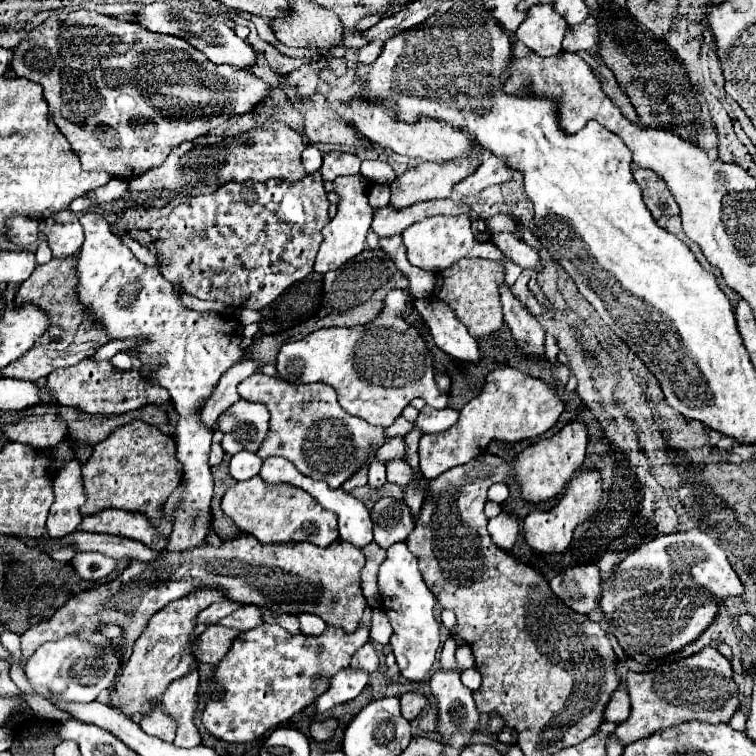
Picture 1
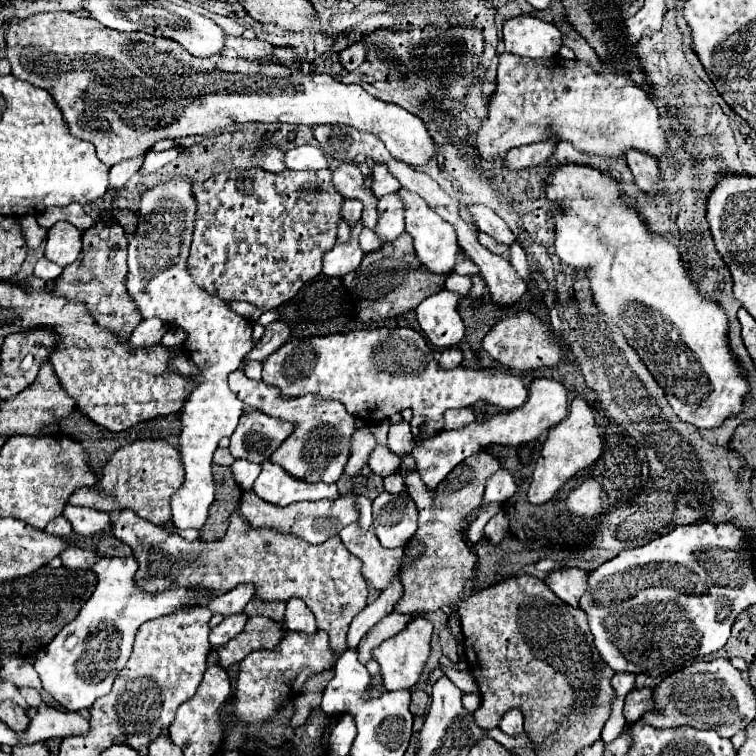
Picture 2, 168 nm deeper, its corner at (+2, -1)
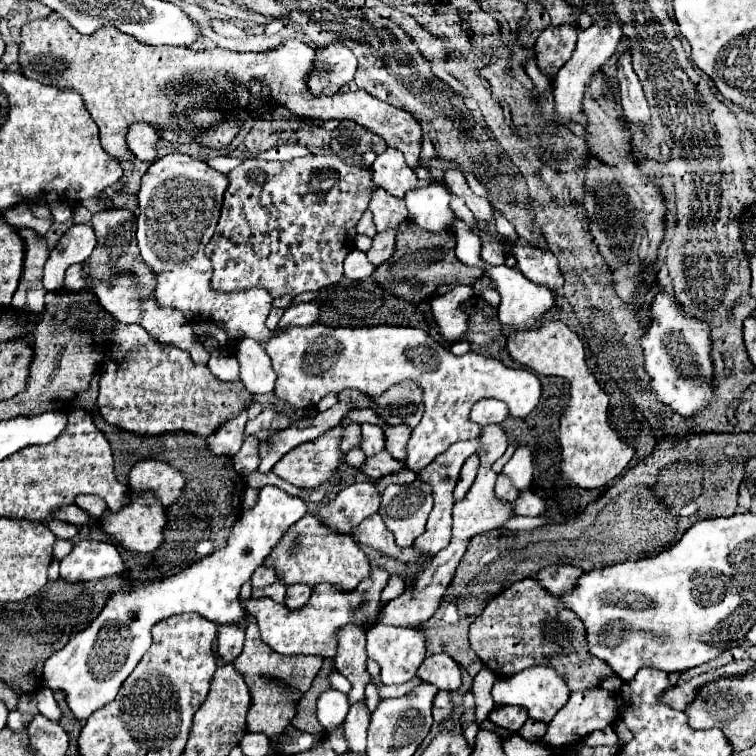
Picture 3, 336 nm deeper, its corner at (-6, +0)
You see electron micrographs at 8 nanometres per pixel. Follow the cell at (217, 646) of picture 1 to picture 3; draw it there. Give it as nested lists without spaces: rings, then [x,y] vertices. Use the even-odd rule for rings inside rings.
[[[250,620],[248,626],[246,626],[244,650],[234,660],[234,668],[244,676],[246,684],[250,688],[250,696],[252,696],[252,704],[250,704],[250,710],[248,710],[248,730],[264,730],[264,734],[278,736],[290,724],[292,714],[296,714],[296,702],[298,702],[298,698],[310,688],[310,684],[312,684],[314,676],[318,674],[320,666],[322,666],[322,658],[320,656],[304,656],[304,654],[284,656],[284,654],[274,652],[268,644],[264,644],[260,640],[258,622]],[[272,678],[284,680],[296,692],[286,694],[282,688],[270,684]]]

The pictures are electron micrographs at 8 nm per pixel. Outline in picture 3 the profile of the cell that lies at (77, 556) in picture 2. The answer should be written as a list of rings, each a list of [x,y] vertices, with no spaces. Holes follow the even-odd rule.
[[[56,540],[56,544],[54,544],[54,558],[56,560],[64,560],[72,552],[72,548],[74,548],[72,540]]]

